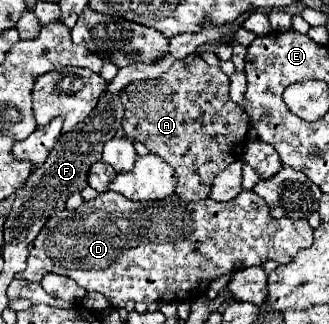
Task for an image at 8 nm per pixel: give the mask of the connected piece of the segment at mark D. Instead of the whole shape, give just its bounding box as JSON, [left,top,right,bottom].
[17,190,313,308]

